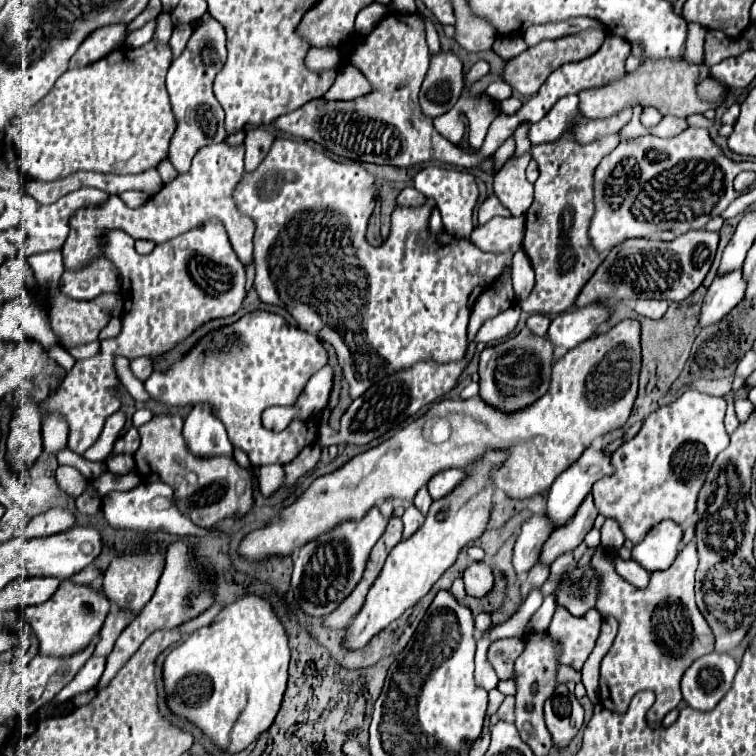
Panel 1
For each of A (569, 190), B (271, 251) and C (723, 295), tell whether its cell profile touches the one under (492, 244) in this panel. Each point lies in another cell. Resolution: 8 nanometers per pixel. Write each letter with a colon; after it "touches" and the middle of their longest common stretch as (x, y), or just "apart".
A: touches (523, 233)
B: touches (489, 251)
C: apart

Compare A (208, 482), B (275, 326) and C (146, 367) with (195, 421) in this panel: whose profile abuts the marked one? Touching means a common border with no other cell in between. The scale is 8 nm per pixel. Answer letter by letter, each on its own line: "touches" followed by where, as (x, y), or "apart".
A: touches (192, 452)
B: touches (219, 420)
C: apart

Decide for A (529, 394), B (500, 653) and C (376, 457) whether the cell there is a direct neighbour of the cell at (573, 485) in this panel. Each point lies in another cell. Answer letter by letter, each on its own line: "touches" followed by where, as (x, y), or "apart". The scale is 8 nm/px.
A: apart
B: apart
C: touches (567, 468)

